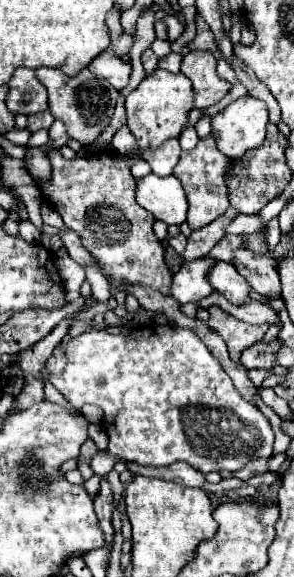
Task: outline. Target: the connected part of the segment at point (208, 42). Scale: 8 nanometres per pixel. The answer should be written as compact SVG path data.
M200 16L200 26L196 28L198 30L198 34L196 34L196 38L188 44L192 50L200 50L200 48L204 48L204 50L212 50L214 54L216 54L216 58L218 58L218 50L216 50L216 46L214 46L214 36L210 34L210 28L206 26L206 22L204 22L204 18Z

